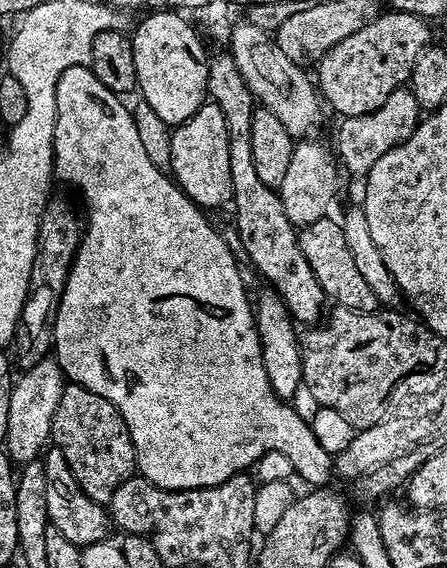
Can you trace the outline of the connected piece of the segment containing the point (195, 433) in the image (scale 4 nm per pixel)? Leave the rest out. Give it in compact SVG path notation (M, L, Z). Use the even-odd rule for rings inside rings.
M76 64L71 66L67 70L63 70L63 74L59 78L57 83L57 89L55 90L55 102L57 103L57 117L55 118L55 134L53 135L53 175L58 181L61 180L65 184L74 184L75 187L81 191L81 196L85 199L85 208L89 211L89 220L87 216L87 223L83 228L83 235L81 238L81 245L77 248L77 253L73 259L73 265L69 271L69 277L67 278L67 286L63 290L61 295L61 301L57 307L57 316L53 319L53 339L51 341L51 352L55 357L57 364L61 368L61 373L65 375L66 381L83 386L87 390L91 390L95 394L99 394L103 398L107 398L107 402L111 402L119 410L119 414L127 422L129 427L129 433L131 434L131 442L135 446L135 454L137 455L137 467L140 475L149 480L152 484L157 484L161 488L172 488L174 490L179 488L206 488L207 486L215 486L216 484L222 484L227 478L244 473L246 470L252 469L256 465L259 458L263 458L263 454L268 452L282 452L287 454L287 458L290 459L294 473L299 477L301 476L310 487L323 488L326 487L333 479L335 474L335 460L332 454L347 450L347 446L351 446L353 437L355 435L355 429L351 426L351 422L347 422L347 418L343 418L343 414L339 414L339 410L331 410L330 408L318 407L317 411L317 435L314 430L307 424L303 425L303 420L299 413L292 407L292 403L286 402L278 398L275 394L275 390L271 386L271 382L267 378L267 370L263 370L263 354L261 353L261 339L257 333L257 322L255 319L255 308L251 303L251 292L245 289L245 280L241 277L241 268L237 265L237 260L233 257L233 252L229 249L229 244L220 236L219 233L213 229L213 224L208 220L206 213L202 209L197 207L197 203L186 194L182 188L178 186L164 171L163 173L157 169L155 161L149 157L149 148L145 145L145 140L141 137L141 132L137 129L137 124L133 121L133 116L129 113L129 108L124 104L122 97L118 93L107 90L107 86L103 86L103 82L99 82L99 78L95 78L93 69L83 65Z

